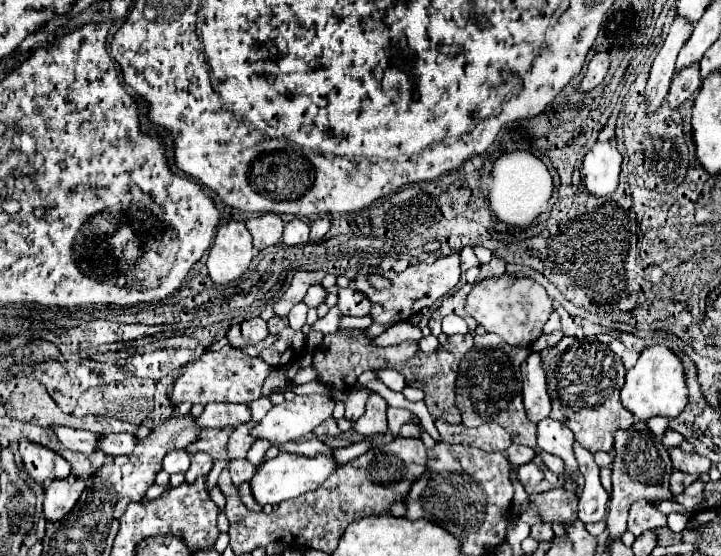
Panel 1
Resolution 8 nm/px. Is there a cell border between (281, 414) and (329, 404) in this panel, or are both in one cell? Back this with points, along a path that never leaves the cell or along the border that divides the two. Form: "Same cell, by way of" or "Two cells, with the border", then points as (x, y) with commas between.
Same cell, by way of (286, 418)

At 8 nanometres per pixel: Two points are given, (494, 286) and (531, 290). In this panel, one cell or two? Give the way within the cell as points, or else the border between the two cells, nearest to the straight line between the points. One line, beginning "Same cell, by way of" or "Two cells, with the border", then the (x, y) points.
Same cell, by way of (513, 299)

